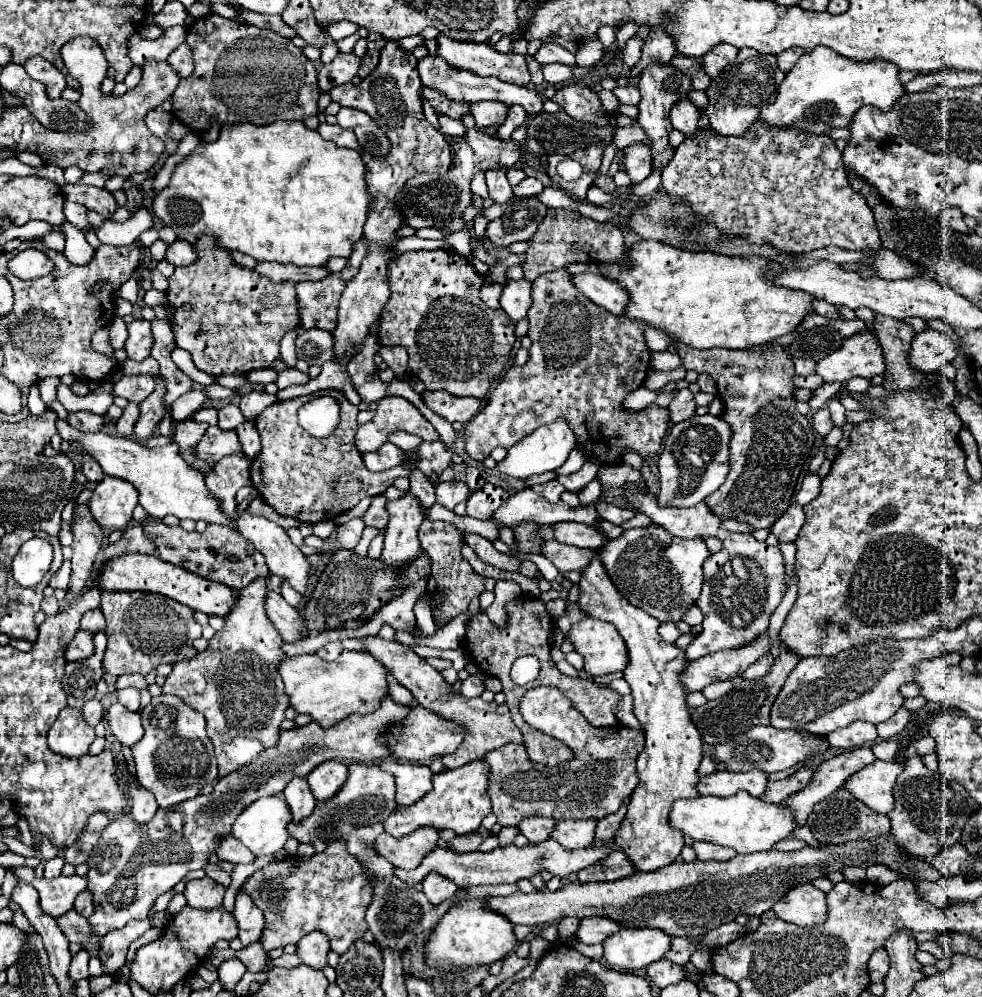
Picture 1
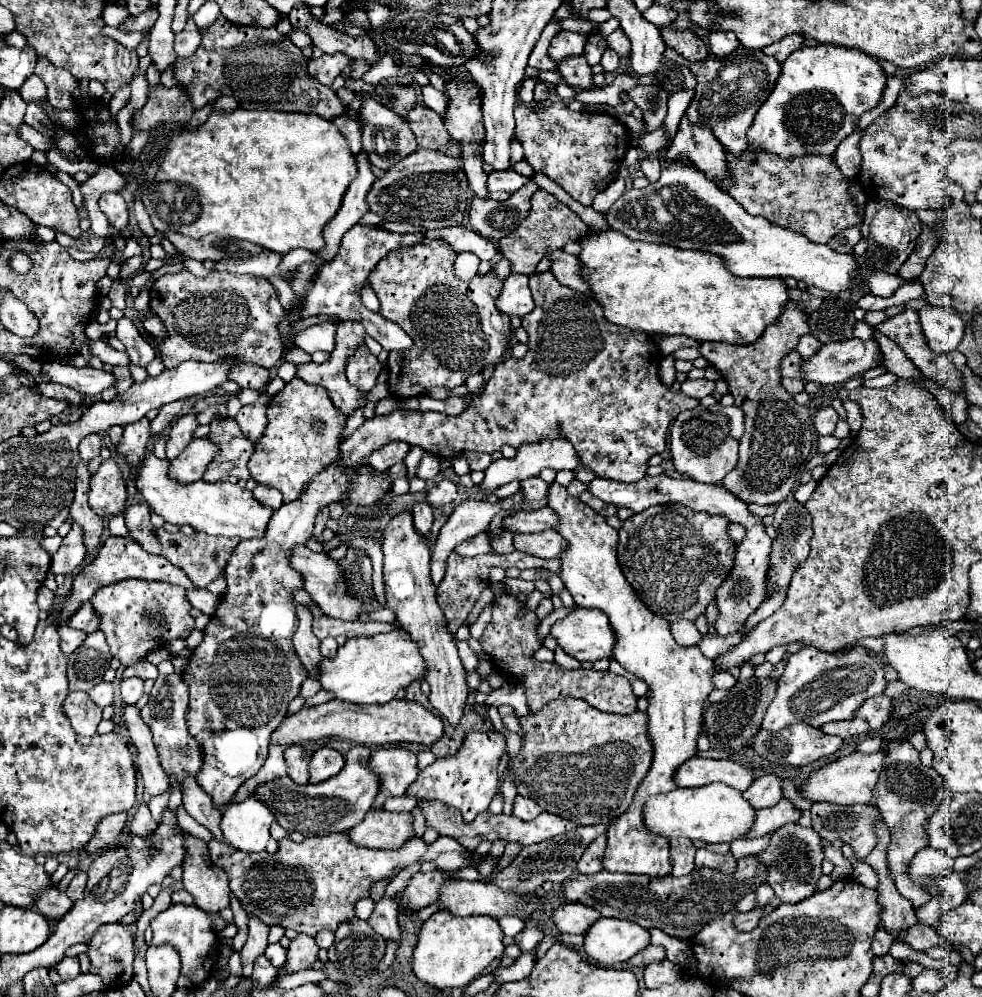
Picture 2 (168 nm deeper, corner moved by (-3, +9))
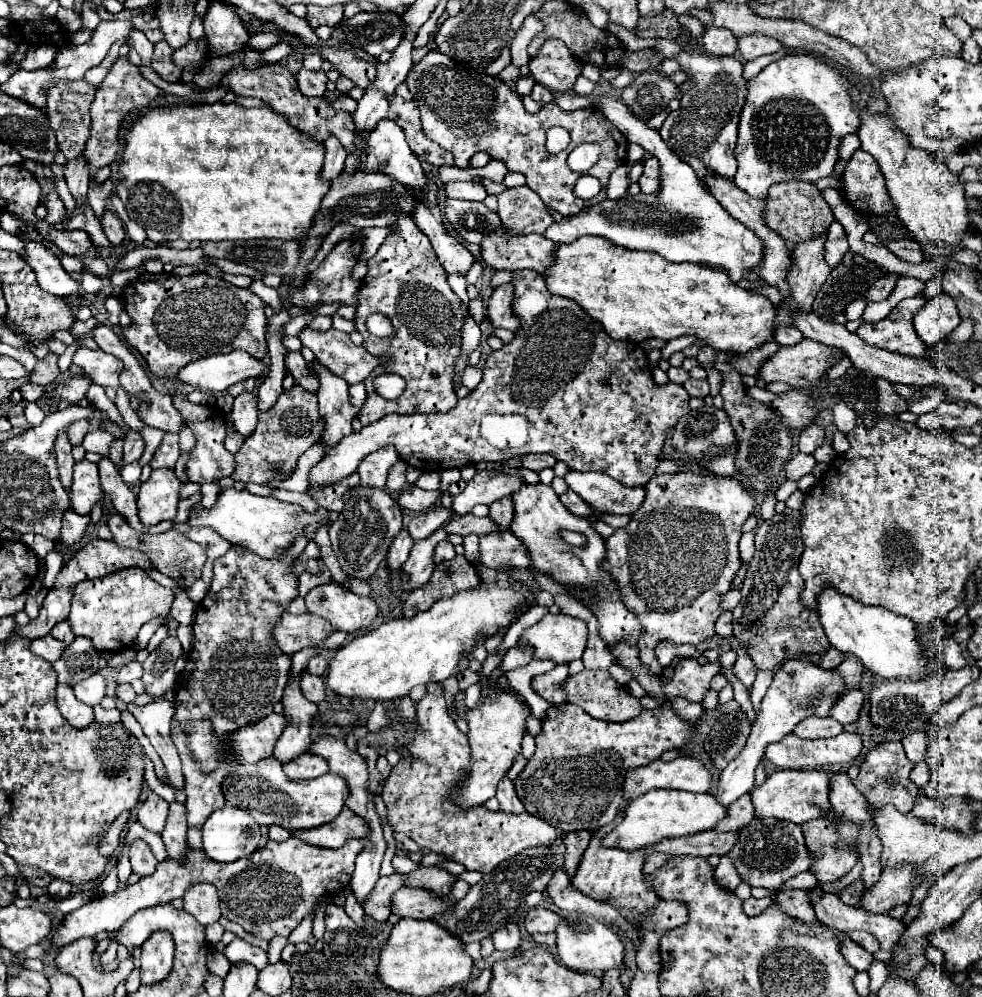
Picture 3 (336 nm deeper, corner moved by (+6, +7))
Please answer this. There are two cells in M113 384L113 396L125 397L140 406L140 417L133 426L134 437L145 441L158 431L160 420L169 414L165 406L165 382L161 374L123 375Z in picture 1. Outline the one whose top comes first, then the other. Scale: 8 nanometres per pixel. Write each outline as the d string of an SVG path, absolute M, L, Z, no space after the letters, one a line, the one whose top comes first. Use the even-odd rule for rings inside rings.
M147 374L123 375L113 384L113 396L125 397L129 402L140 406L142 401L153 393L155 379Z
M161 374L153 376L155 389L145 401L140 403L140 417L133 426L134 437L139 441L145 441L158 431L160 420L169 414L169 408L165 406L165 382Z

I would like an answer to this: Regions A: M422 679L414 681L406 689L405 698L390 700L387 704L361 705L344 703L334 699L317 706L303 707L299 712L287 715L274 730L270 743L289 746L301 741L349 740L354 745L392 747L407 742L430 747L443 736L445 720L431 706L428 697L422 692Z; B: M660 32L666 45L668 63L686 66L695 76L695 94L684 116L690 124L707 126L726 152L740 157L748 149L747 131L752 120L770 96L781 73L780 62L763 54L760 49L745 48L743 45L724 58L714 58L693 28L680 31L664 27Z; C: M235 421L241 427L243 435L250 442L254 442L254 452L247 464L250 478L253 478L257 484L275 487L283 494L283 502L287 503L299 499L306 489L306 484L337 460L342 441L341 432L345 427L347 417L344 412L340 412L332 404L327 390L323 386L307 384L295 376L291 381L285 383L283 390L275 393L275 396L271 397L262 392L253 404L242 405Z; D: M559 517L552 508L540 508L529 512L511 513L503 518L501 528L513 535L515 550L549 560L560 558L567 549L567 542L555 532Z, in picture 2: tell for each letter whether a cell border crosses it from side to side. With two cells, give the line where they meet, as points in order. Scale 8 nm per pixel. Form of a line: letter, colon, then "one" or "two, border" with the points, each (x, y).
A: two, border (405, 699), (417, 701), (437, 715)
B: two, border (666, 46), (672, 47), (691, 61), (700, 61), (710, 53)
C: two, border (272, 397), (265, 412), (267, 418), (266, 426), (254, 443)
D: two, border (553, 529), (543, 529), (536, 532), (516, 532), (514, 534)

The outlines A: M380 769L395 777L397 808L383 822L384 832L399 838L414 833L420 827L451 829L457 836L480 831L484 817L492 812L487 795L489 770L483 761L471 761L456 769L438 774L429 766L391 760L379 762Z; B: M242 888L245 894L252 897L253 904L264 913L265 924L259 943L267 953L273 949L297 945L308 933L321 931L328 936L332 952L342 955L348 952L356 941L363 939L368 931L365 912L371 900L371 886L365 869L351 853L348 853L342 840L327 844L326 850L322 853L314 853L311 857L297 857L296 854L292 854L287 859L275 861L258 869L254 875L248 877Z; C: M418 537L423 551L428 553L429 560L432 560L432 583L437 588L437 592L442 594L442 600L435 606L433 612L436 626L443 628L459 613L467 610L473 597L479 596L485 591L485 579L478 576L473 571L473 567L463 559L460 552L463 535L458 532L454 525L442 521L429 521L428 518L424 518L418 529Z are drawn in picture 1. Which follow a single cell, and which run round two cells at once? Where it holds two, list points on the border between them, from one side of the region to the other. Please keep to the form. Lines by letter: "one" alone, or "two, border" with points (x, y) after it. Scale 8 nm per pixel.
A: two, border (435, 774), (431, 778), (432, 788), (427, 793), (411, 804), (399, 804), (397, 806)
B: one
C: one

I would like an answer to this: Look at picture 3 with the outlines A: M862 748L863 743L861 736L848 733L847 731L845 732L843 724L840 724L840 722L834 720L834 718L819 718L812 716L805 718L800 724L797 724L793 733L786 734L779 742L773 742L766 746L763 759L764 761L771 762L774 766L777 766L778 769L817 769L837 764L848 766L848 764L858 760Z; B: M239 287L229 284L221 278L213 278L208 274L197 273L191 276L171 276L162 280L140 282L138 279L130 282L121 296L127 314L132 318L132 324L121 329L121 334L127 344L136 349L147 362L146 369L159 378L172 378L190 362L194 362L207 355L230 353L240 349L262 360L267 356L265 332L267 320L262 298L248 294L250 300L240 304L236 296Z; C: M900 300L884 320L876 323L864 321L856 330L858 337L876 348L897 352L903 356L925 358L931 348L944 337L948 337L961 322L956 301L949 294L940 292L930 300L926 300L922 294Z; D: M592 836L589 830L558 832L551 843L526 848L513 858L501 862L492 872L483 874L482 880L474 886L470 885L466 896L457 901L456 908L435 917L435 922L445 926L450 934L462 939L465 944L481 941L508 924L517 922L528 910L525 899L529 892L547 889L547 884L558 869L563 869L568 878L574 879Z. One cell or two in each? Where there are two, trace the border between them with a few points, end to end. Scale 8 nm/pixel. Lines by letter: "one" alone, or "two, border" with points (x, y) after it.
A: two, border (844, 732), (842, 731), (829, 737), (811, 739), (800, 737), (795, 732), (793, 733)
B: one
C: two, border (926, 300), (915, 312), (912, 324), (918, 337), (930, 349)
D: two, border (565, 833), (564, 851), (563, 868)

